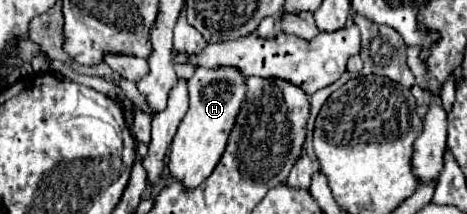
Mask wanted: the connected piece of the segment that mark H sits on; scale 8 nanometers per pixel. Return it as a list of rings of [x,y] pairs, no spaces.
[[[198,68],[188,80],[188,90],[190,108],[178,126],[166,166],[174,180],[178,180],[186,190],[194,190],[212,174],[226,148],[236,114],[240,112],[246,98],[246,82],[244,76],[234,68]]]

